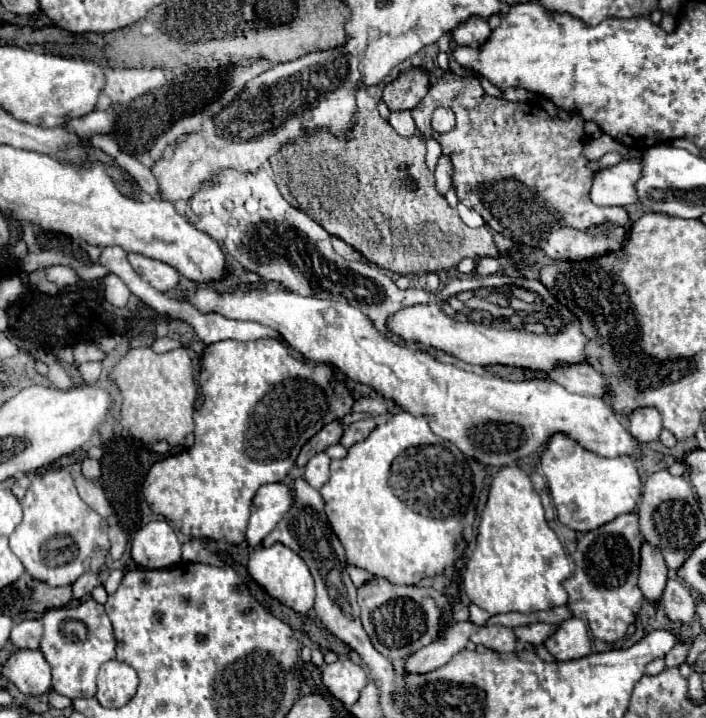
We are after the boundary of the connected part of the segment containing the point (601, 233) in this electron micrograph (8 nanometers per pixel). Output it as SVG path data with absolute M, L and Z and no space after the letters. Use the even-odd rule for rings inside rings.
M452 72L442 74L442 76L438 78L438 82L436 82L434 86L430 86L428 94L418 102L418 106L412 108L410 114L412 114L414 122L416 122L418 132L424 136L424 140L436 138L438 144L442 146L442 154L452 160L452 166L454 166L454 172L452 172L452 188L456 190L458 200L460 200L462 204L466 204L468 208L474 208L474 210L482 212L484 218L486 218L484 210L490 208L490 228L494 228L496 232L504 234L506 238L510 238L510 240L514 240L514 242L522 242L522 244L528 244L528 246L536 246L536 248L544 250L552 260L594 258L594 256L600 256L600 254L604 254L604 252L608 252L608 250L618 250L618 248L624 244L624 240L626 240L626 236L628 236L628 228L630 228L626 210L624 210L624 208L604 208L604 206L596 206L596 204L592 204L590 198L588 198L588 190L590 190L590 186L592 186L592 176L594 176L594 172L592 172L590 168L586 168L586 162L588 162L588 160L582 156L582 146L584 146L586 136L584 136L584 130L582 130L584 120L582 120L578 114L572 114L572 118L570 118L568 122L564 122L564 120L560 120L560 118L552 120L538 104L532 104L532 106L530 106L530 104L508 102L508 100L504 100L504 98L502 98L502 100L492 98L492 96L488 96L488 94L484 92L484 88L480 86L480 80L478 80L476 76L456 76L456 74L452 74ZM440 106L442 106L442 108L452 108L454 114L456 114L456 128L454 128L452 132L448 132L448 134L438 134L438 132L434 132L432 126L430 126L432 112L434 112L436 108L440 108Z

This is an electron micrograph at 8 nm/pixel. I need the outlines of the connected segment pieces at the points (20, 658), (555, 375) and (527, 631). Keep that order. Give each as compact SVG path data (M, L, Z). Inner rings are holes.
M16 650L4 666L4 676L24 694L42 696L50 692L50 666L40 650Z
M560 362L548 372L548 378L558 382L570 392L584 396L602 396L606 390L600 374L596 374L596 370L592 370L592 366L588 366L586 362L578 362L578 364Z
M530 624L530 626L516 626L514 634L520 642L528 642L532 646L540 646L548 634L552 634L556 626L552 624Z

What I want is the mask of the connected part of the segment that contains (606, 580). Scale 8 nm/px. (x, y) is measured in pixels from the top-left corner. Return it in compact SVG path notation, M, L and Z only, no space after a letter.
M622 514L620 518L586 532L572 554L576 570L574 576L562 582L568 592L568 608L572 616L584 620L590 628L590 636L604 642L616 642L626 636L630 624L642 610L644 596L638 588L640 572L640 546L642 534L636 514Z

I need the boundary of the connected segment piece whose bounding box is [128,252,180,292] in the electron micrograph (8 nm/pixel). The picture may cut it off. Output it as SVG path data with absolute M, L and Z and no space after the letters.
M134 252L128 254L128 262L132 264L132 268L138 272L138 276L144 282L148 282L150 286L154 286L160 292L168 292L178 284L178 276L180 276L178 270L166 262L152 260L148 256L134 254Z

